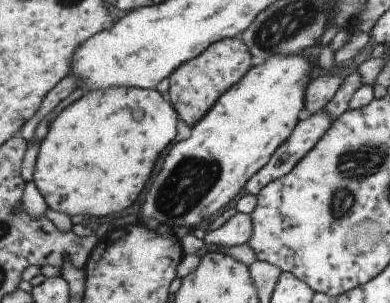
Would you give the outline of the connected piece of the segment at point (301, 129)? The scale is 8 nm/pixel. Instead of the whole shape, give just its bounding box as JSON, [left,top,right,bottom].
[246,111,332,195]

